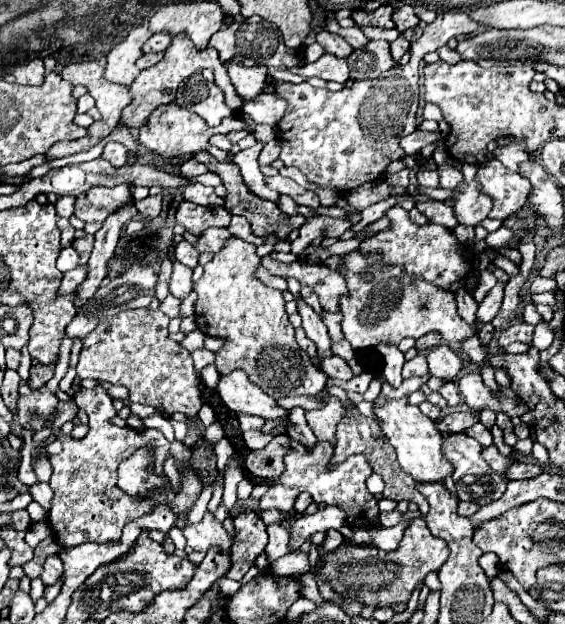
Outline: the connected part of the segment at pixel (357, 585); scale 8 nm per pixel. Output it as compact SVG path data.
M414 518L408 530L404 532L404 538L396 552L382 552L378 548L360 548L360 546L352 548L340 546L334 554L320 552L324 564L318 570L318 574L328 576L328 582L334 592L340 592L342 596L356 596L356 600L360 600L366 606L368 604L390 606L398 602L406 604L412 590L426 578L428 572L438 570L446 562L448 554L450 554L448 544L430 534L424 518Z

